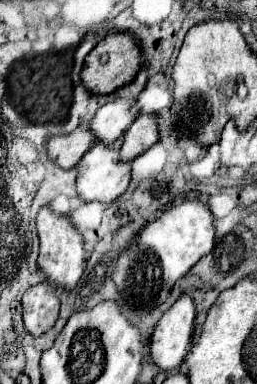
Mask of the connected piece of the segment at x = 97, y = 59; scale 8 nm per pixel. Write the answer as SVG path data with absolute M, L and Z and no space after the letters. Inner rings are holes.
M115 31L115 33L109 33L105 35L93 49L91 53L85 57L85 65L83 65L83 85L91 91L91 93L97 93L97 95L107 95L107 93L113 93L115 89L119 89L121 85L129 83L135 79L137 71L141 67L141 51L139 51L139 45L135 43L135 39L129 35L129 33L123 33L123 31ZM107 55L107 63L101 61L101 57Z

